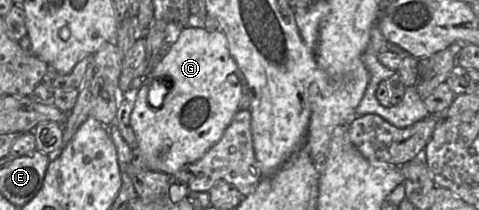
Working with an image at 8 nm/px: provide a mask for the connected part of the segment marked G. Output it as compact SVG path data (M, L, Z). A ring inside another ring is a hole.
M192 26L184 27L181 30L176 42L171 45L166 56L164 56L158 62L158 64L153 68L151 73L145 78L137 93L136 101L134 103L134 107L131 113L130 125L136 135L137 147L139 147L143 156L146 159L148 169L152 171L162 171L168 175L174 175L185 164L193 163L200 159L213 145L215 145L220 140L225 129L231 123L235 114L239 111L239 102L242 95L243 83L244 75L238 68L237 64L235 63L229 52L228 41L226 35L222 31L209 31L206 28L197 28ZM155 80L167 80L168 84L170 84L170 90L165 96L162 105L159 108L152 107L148 102L148 91L151 83Z

